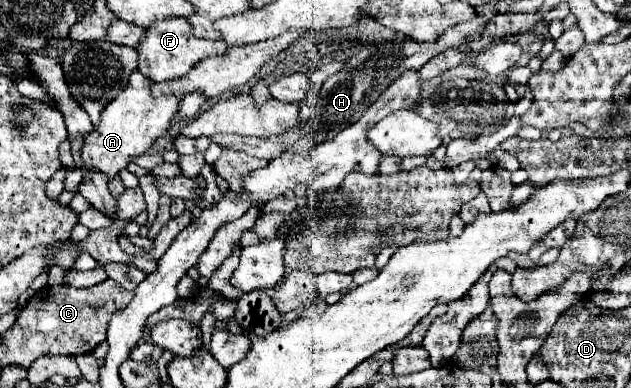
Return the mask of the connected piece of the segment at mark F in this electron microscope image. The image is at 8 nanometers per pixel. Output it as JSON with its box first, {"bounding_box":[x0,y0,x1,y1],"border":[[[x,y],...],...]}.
{"bounding_box":[137,19,227,83],"border":[[[167,19],[153,23],[149,27],[149,35],[137,45],[137,51],[139,51],[139,71],[155,83],[181,79],[191,71],[191,67],[195,67],[195,63],[201,63],[207,57],[227,55],[227,47],[223,41],[205,41],[195,37],[187,19]]]}

